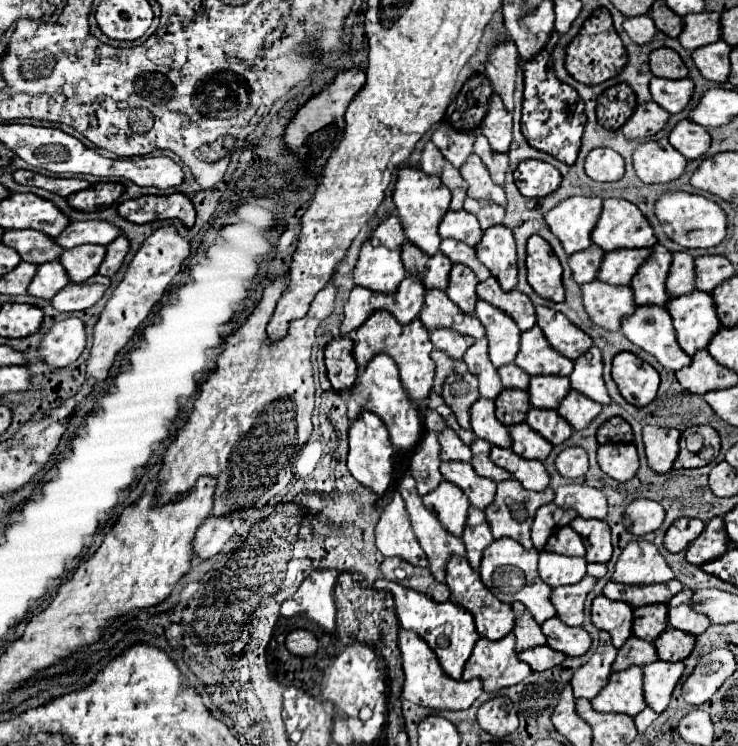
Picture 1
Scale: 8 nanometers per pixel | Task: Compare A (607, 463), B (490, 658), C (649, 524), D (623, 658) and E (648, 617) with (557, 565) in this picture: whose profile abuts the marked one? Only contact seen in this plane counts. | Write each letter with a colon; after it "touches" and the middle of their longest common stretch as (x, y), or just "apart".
A: apart
B: apart
C: apart
D: apart
E: apart

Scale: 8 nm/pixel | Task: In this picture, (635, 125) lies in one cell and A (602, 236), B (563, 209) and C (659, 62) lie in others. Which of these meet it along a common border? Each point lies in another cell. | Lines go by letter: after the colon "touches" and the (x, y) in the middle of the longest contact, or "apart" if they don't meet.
A: apart
B: apart
C: apart

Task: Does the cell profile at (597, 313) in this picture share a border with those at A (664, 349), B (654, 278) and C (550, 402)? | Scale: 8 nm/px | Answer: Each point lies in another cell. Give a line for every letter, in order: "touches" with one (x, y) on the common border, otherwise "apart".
A: touches (624, 316)
B: touches (633, 295)
C: apart

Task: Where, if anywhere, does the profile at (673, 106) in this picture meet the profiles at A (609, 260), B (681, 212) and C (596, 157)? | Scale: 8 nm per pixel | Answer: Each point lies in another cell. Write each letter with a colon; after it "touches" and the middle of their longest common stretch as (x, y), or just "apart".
A: apart
B: apart
C: apart

